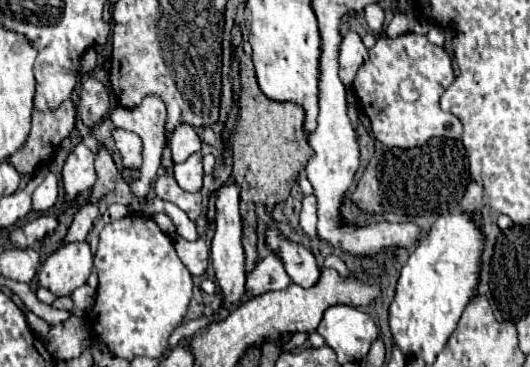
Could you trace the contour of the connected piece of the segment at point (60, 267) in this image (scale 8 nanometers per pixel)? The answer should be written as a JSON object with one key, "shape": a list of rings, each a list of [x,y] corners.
{"shape":[[[73,242],[73,244],[65,244],[59,250],[55,250],[45,264],[41,266],[39,272],[39,286],[49,288],[55,296],[69,296],[75,288],[83,286],[89,278],[93,270],[93,254],[91,254],[91,246],[89,242]]]}

